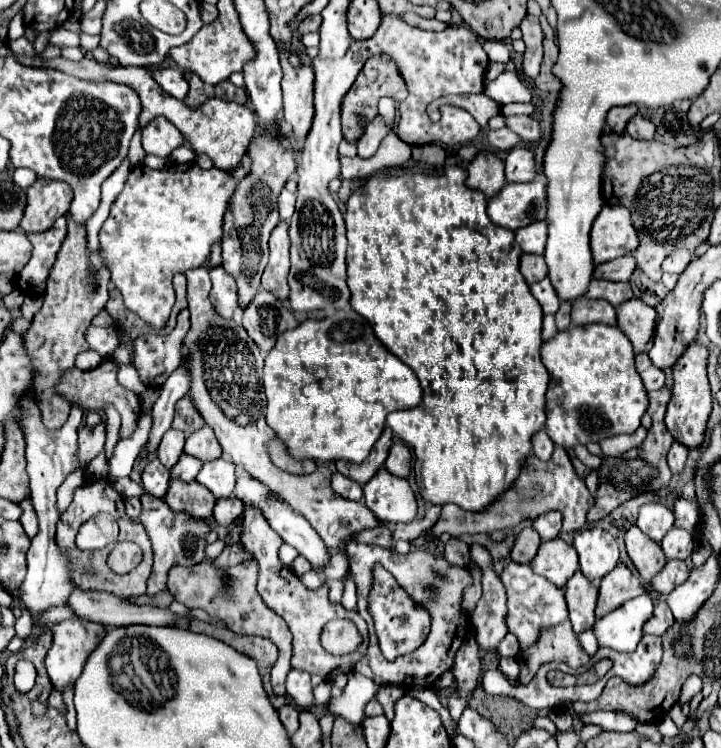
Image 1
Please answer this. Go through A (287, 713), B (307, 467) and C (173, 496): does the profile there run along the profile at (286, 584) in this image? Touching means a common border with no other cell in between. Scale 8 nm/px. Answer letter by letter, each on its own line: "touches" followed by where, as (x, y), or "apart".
A: apart
B: apart
C: apart

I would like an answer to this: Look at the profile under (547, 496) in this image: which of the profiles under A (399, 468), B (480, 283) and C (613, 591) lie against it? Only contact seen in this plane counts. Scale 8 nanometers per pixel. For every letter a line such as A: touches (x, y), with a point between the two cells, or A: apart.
A: apart
B: touches (495, 501)
C: apart

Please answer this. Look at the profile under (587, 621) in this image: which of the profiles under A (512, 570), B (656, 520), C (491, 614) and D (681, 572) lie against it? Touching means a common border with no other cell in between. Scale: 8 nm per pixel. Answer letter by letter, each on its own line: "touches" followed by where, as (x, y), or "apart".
A: touches (566, 602)
B: apart
C: apart
D: apart

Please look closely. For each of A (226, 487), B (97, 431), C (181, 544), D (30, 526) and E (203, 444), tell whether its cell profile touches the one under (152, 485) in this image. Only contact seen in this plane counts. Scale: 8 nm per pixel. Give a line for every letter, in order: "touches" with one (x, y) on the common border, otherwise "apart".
A: apart
B: apart
C: touches (154, 496)
D: apart
E: apart

